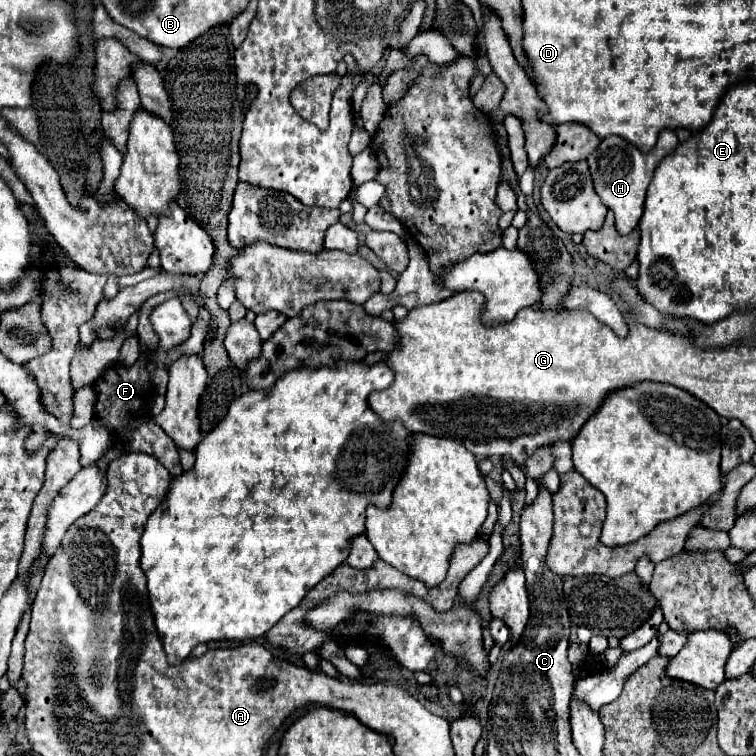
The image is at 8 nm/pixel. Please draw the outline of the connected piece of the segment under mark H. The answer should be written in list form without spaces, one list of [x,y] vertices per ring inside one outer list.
[[[664,130],[664,132],[660,132],[654,150],[648,152],[648,154],[642,154],[642,152],[638,152],[638,148],[634,148],[624,138],[608,136],[588,156],[590,158],[590,174],[592,174],[594,190],[600,196],[600,200],[614,212],[616,230],[620,234],[628,234],[638,226],[642,210],[644,210],[646,190],[648,190],[648,184],[650,184],[650,180],[654,176],[654,170],[656,170],[658,162],[676,148],[676,144],[678,144],[676,134],[672,130]]]

